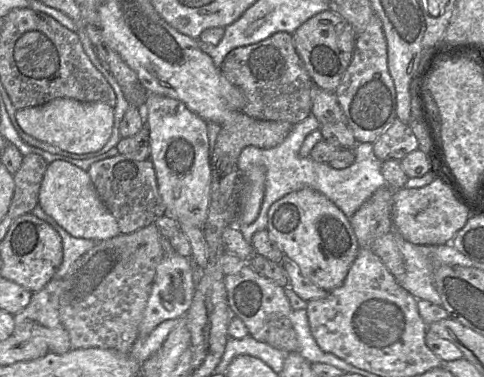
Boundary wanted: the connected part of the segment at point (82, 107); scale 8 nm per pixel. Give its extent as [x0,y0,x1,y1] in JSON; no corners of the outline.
[16,98,114,153]

